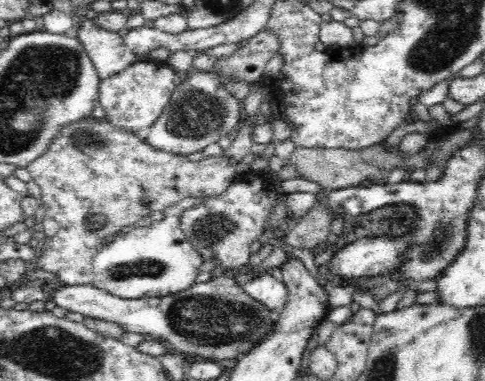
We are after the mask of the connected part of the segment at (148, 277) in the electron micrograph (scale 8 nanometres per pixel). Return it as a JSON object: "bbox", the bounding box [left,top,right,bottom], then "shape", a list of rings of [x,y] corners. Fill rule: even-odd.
{"bbox":[91,196,203,300],"shape":[[[193,196],[183,198],[183,200],[162,212],[164,214],[162,220],[153,221],[150,226],[133,226],[129,232],[117,235],[115,240],[103,245],[93,257],[91,285],[117,296],[117,298],[127,298],[129,300],[177,294],[177,292],[193,286],[195,278],[199,274],[199,266],[203,264],[203,257],[193,247],[185,233],[181,232],[181,214],[186,208],[199,205],[202,201],[203,198],[193,198]]]}

